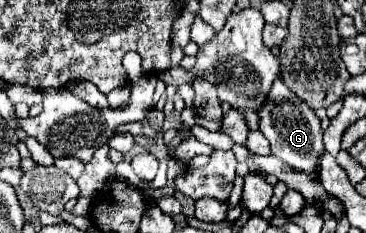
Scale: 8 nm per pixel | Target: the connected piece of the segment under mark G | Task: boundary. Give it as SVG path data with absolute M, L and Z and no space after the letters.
M277 78L277 82L273 82L273 90L269 90L269 98L263 102L257 114L259 114L259 132L269 140L271 154L297 170L309 172L315 178L317 158L325 150L321 140L323 134L319 130L319 118L315 116L315 112L297 94L293 94L281 78Z

